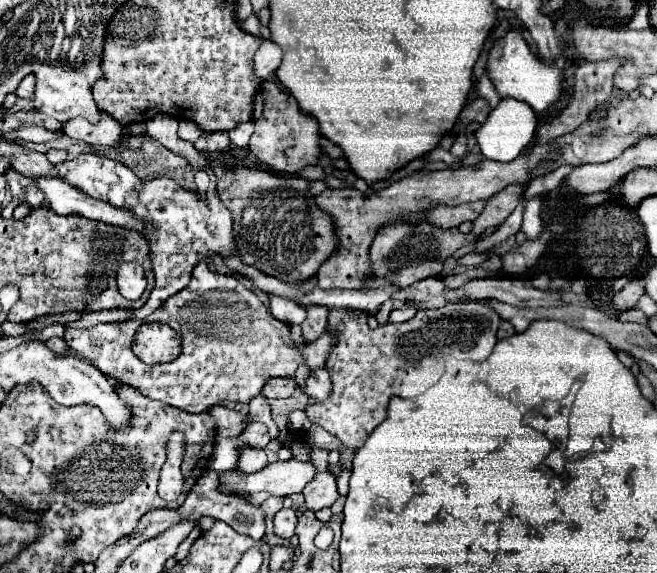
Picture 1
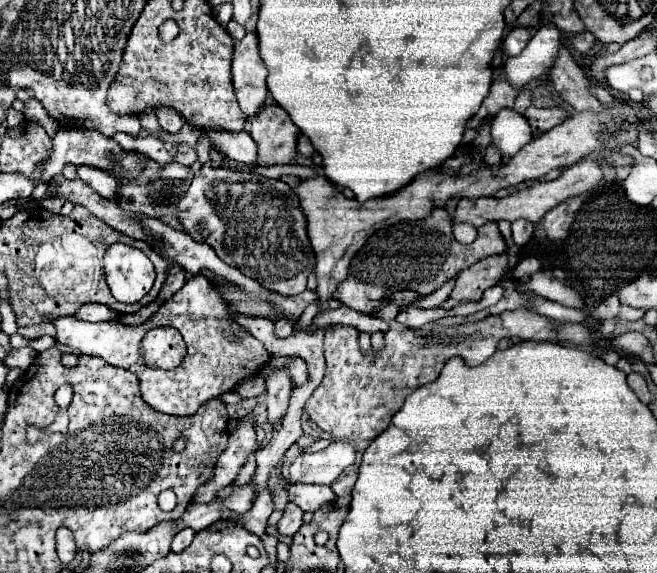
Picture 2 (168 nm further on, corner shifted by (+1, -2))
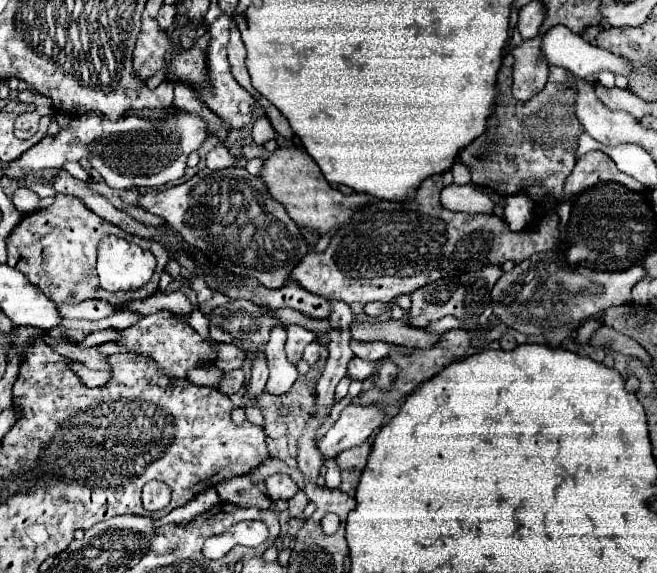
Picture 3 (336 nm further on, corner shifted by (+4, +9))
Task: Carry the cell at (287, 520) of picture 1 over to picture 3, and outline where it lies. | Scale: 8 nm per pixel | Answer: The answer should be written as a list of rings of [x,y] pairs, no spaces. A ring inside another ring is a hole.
[[[299,491],[299,493],[295,495],[295,497],[291,497],[291,499],[289,499],[289,513],[291,513],[293,517],[297,517],[297,515],[301,515],[307,503],[309,503],[309,499],[307,499],[307,495],[305,495],[303,491]]]

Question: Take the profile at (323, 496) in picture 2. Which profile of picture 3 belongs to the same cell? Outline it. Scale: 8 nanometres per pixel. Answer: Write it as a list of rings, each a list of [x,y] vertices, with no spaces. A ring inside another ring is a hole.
[[[275,473],[271,477],[265,479],[265,487],[267,487],[267,495],[277,501],[277,499],[291,499],[299,489],[295,485],[295,481],[289,475],[281,475]]]

